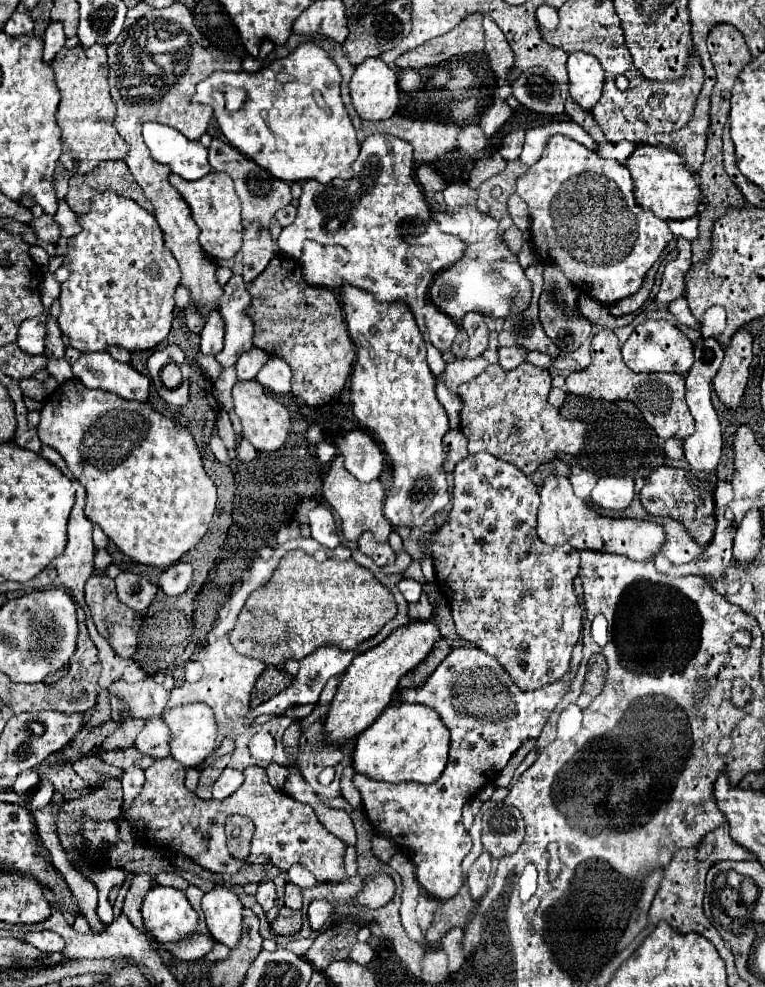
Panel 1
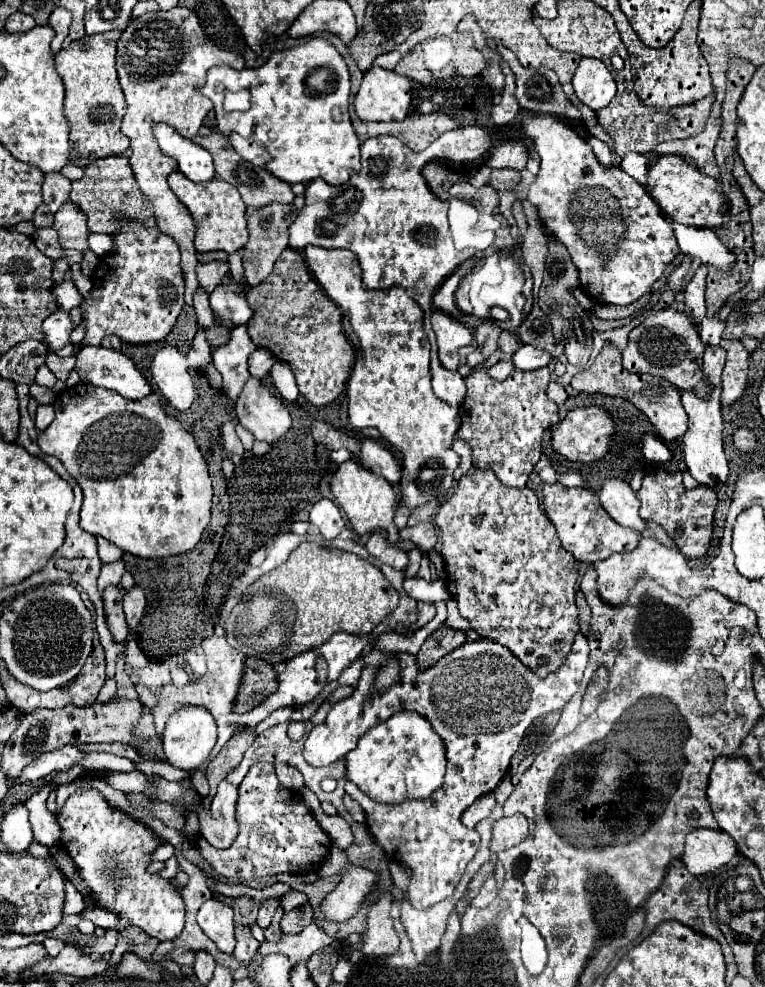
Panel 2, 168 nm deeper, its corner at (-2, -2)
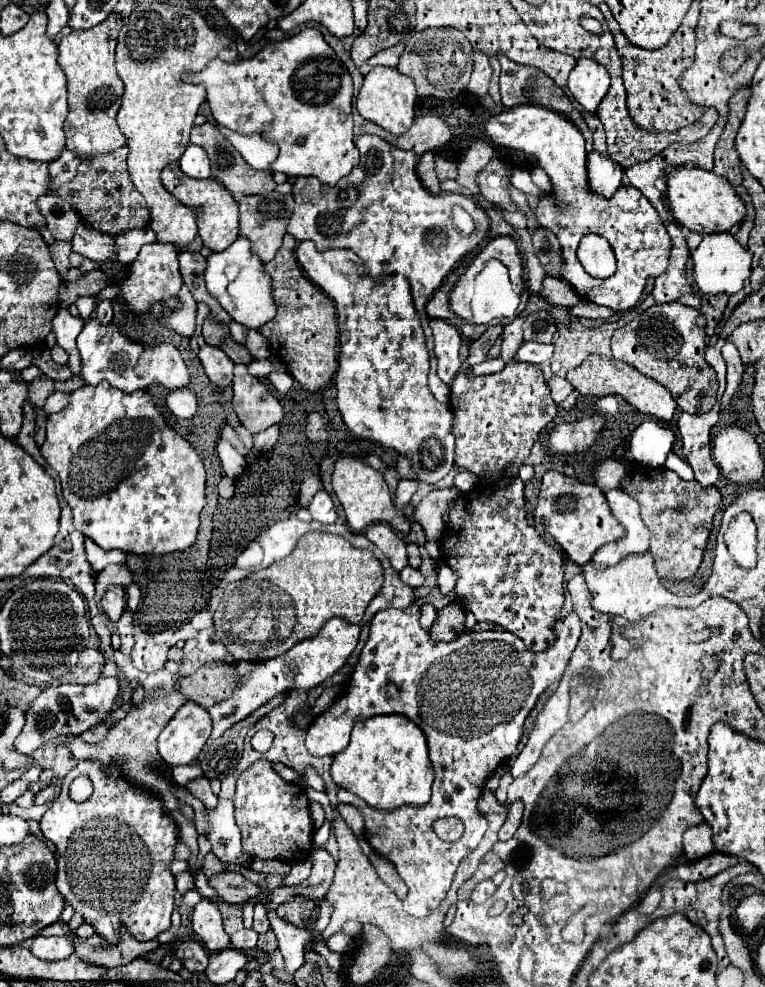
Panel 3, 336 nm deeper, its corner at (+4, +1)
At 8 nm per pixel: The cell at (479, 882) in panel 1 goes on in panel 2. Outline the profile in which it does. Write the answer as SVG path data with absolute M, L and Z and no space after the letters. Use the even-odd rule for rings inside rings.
M490 877L490 879L484 883L484 887L480 889L480 893L470 901L470 905L474 905L474 907L486 907L486 905L490 905L490 903L496 899L496 895L498 895L496 879Z

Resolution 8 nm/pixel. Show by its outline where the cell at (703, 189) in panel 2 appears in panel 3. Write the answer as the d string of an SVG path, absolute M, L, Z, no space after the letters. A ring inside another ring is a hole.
M674 166L666 176L666 200L674 220L682 224L684 228L692 232L700 232L700 234L728 232L734 224L742 222L746 212L742 200L736 196L728 180L704 168Z

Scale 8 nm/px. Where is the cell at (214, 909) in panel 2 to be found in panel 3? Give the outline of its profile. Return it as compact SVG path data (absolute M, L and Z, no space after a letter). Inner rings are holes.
M202 898L200 904L194 908L192 928L204 942L208 952L218 952L230 946L230 936L222 928L222 914L218 906L208 898Z

